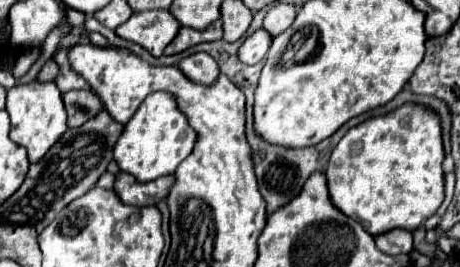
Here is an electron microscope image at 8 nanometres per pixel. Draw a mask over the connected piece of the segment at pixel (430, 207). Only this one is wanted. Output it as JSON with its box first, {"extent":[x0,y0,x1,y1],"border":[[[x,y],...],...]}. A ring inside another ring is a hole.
{"extent":[326,103,444,235],"border":[[[412,103],[402,105],[388,115],[372,117],[360,123],[340,139],[326,167],[330,201],[338,211],[360,221],[370,235],[380,235],[398,227],[414,231],[420,227],[422,221],[432,217],[440,207],[440,203],[444,201],[442,161],[444,161],[444,147],[442,147],[442,127],[438,115],[426,107],[418,107]],[[358,141],[362,143],[362,151],[352,153],[350,147]]]}

